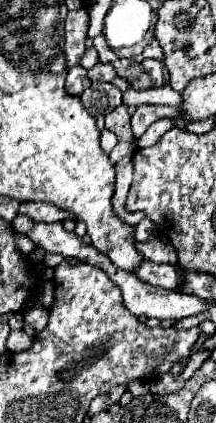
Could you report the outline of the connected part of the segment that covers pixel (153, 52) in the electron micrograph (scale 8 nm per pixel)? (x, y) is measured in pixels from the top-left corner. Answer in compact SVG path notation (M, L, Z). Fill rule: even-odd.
M154 39L151 43L149 43L143 53L144 58L153 58L158 59L164 65L164 56L162 53L162 48L156 39Z

